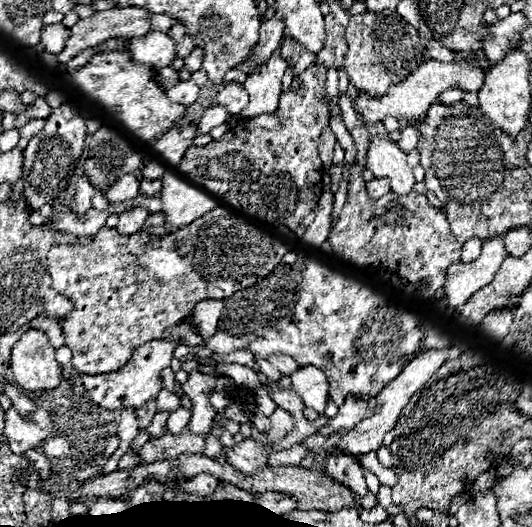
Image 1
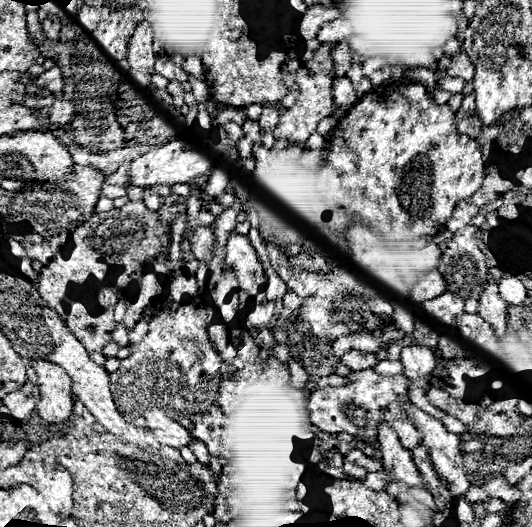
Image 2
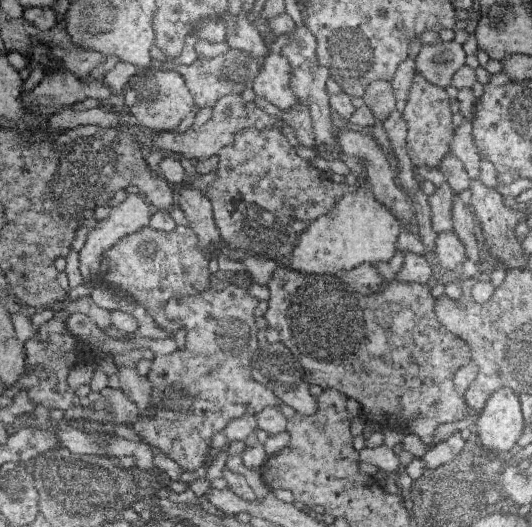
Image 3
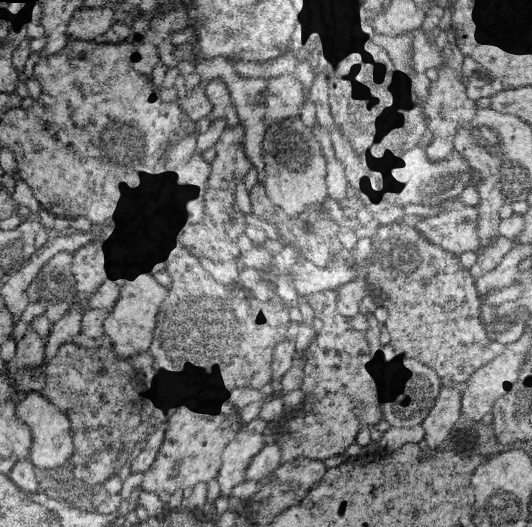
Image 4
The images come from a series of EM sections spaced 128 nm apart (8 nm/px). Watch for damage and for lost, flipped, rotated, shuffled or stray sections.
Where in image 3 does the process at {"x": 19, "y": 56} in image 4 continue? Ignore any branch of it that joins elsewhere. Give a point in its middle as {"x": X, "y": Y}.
{"x": 466, "y": 77}

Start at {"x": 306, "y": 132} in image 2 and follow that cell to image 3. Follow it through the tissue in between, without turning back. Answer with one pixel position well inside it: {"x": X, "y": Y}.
{"x": 363, "y": 32}

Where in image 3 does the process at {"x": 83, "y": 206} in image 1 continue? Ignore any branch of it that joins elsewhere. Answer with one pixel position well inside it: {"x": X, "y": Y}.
{"x": 464, "y": 227}

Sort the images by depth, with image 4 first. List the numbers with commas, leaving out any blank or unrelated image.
4, 2, 1, 3

